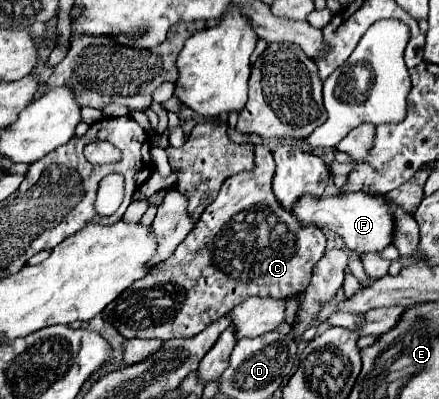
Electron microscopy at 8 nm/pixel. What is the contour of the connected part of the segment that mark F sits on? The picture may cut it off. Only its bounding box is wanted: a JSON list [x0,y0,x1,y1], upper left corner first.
[292,193,392,253]

